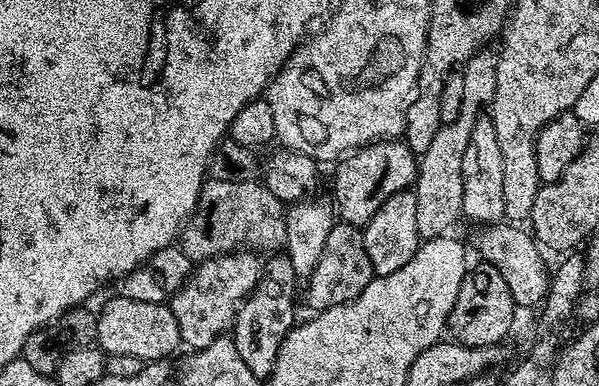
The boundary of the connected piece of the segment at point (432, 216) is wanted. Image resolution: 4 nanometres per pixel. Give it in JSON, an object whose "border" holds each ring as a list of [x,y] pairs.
{"border":[[[478,49],[463,65],[463,109],[459,117],[446,123],[435,133],[427,153],[419,156],[417,181],[411,190],[415,197],[415,221],[419,225],[422,240],[439,239],[450,234],[449,231],[463,215],[463,153],[467,141],[471,141],[471,129],[475,129],[477,116],[488,108],[495,97],[495,73],[497,61],[494,52]]]}

